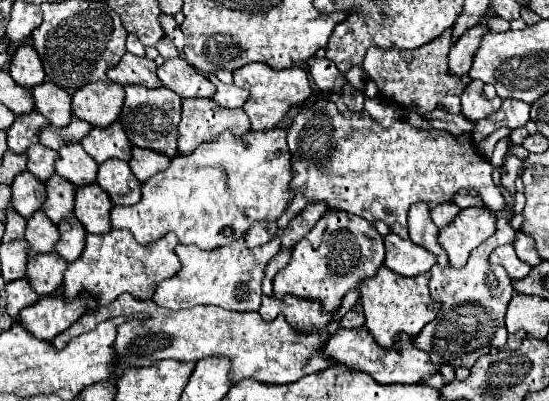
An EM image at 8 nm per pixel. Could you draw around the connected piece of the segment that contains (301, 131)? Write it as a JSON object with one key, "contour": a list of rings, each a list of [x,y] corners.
{"contour":[[[318,100],[314,106],[310,106],[310,110],[294,116],[292,126],[288,128],[288,148],[292,154],[292,168],[294,168],[294,178],[290,188],[296,194],[290,206],[278,218],[280,226],[286,226],[298,212],[306,208],[306,204],[318,202],[318,200],[326,202],[330,208],[342,208],[346,212],[358,214],[372,224],[376,220],[382,220],[388,226],[396,222],[406,226],[408,208],[412,204],[422,200],[430,208],[434,208],[436,204],[450,200],[462,188],[468,188],[468,190],[476,188],[480,192],[480,198],[490,210],[504,208],[504,198],[498,186],[492,182],[490,162],[478,152],[478,148],[472,144],[472,138],[466,134],[452,136],[432,128],[412,126],[404,120],[396,120],[392,126],[384,128],[380,122],[370,118],[366,110],[362,112],[346,110],[342,114],[330,100]]]}

